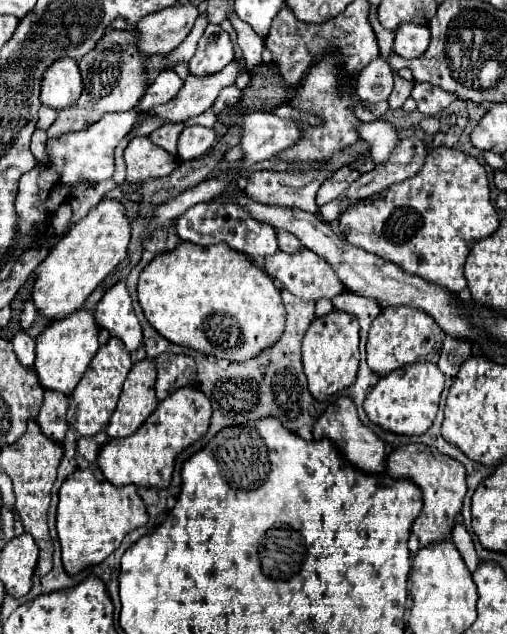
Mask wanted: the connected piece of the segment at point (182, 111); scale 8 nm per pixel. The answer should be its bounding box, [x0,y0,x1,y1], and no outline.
[149,61,245,123]

